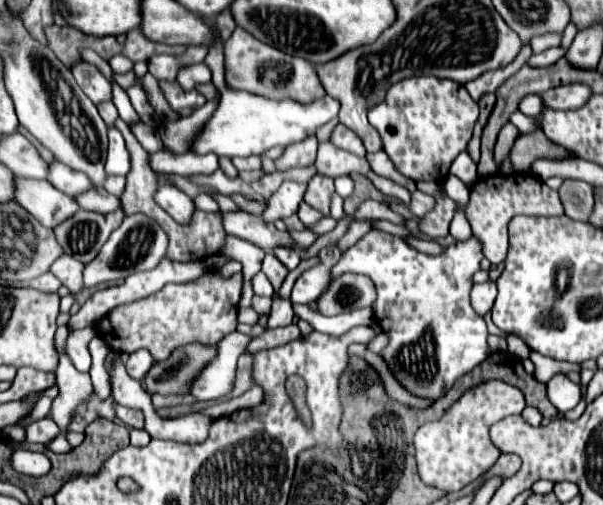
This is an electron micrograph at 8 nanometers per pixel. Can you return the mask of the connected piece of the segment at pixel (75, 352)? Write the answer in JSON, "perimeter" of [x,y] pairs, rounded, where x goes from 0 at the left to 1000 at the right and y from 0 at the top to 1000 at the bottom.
{"perimeter":[[[138,651],[138,655],[118,655],[114,675],[111,675],[111,699],[118,707],[118,719],[131,735],[148,735],[151,731],[151,703],[144,695],[148,671],[158,667],[158,651]]]}

